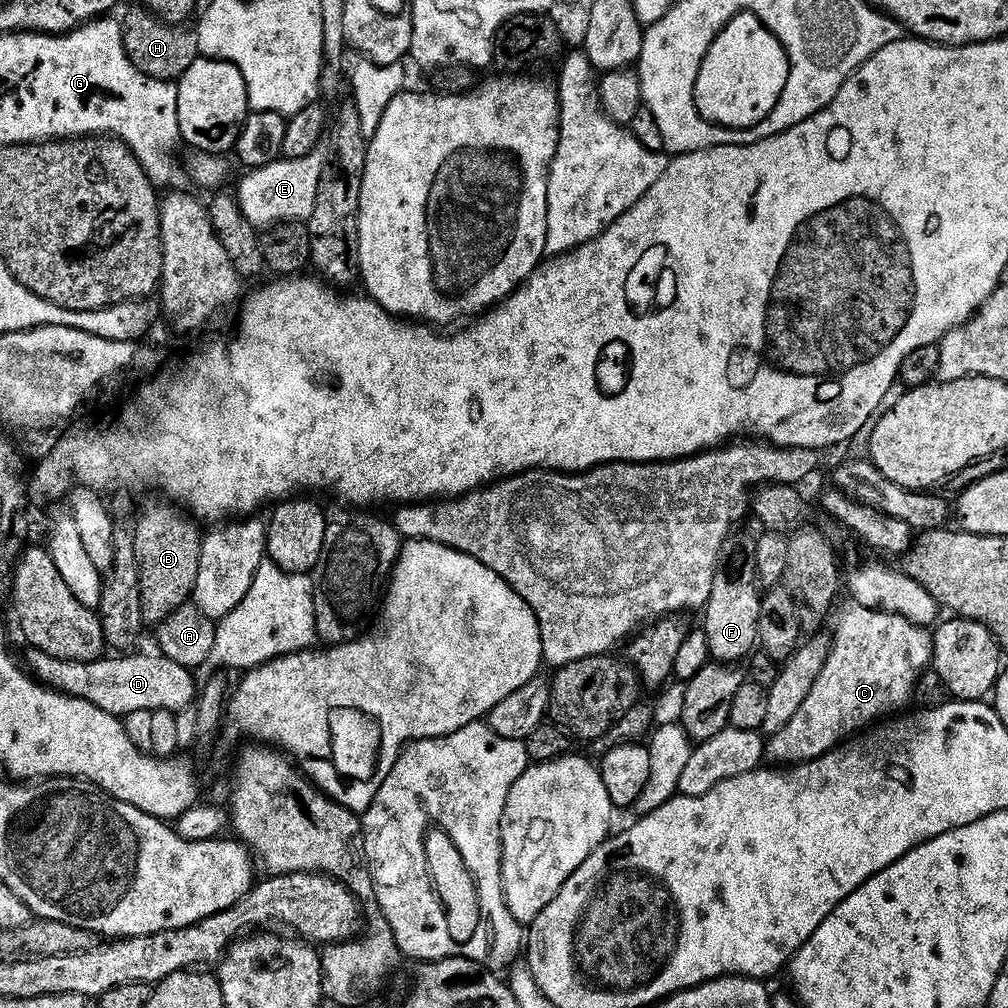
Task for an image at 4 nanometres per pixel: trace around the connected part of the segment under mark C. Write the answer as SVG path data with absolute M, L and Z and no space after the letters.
M855 602L840 612L836 620L836 633L830 636L828 660L822 666L810 694L806 694L806 702L782 726L782 730L771 733L764 745L764 760L772 766L795 766L805 764L808 760L816 760L831 752L838 744L857 735L861 730L899 713L909 707L908 699L916 688L916 676L920 676L933 663L933 633L927 627L912 624L906 618L889 612L879 612Z

